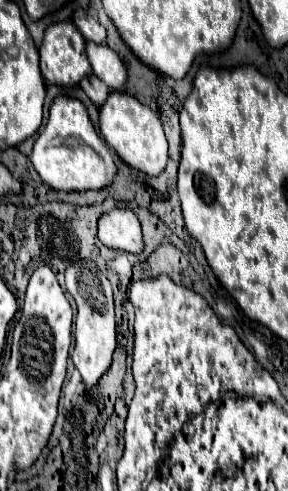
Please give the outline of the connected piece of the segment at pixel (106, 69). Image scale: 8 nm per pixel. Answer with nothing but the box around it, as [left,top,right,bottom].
[85,42,127,90]

